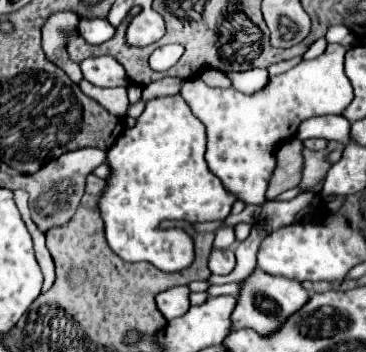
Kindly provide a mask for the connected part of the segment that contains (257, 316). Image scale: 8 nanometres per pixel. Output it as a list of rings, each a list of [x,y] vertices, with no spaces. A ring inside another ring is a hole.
[[[257,268],[251,276],[247,276],[243,280],[243,288],[241,288],[241,294],[237,298],[237,306],[231,316],[231,320],[233,320],[231,330],[253,328],[261,336],[275,334],[293,312],[301,310],[301,306],[305,306],[305,302],[309,302],[309,298],[311,298],[311,294],[295,280],[289,280],[283,276],[271,276],[271,274],[265,274]]]

